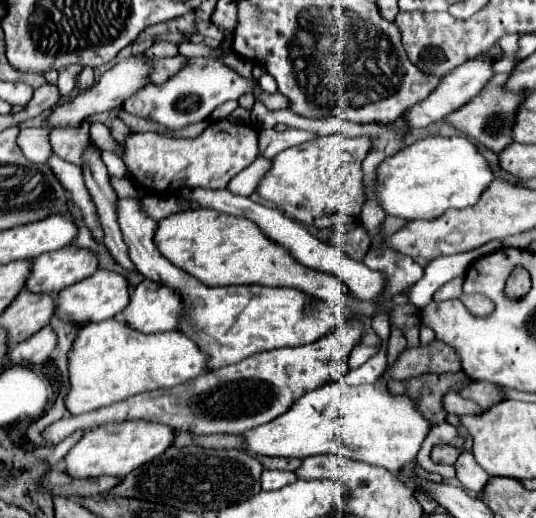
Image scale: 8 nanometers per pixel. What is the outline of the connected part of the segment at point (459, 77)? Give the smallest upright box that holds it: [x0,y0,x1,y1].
[405,56,495,128]

